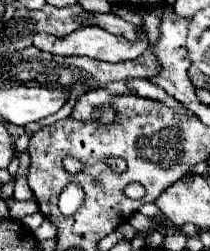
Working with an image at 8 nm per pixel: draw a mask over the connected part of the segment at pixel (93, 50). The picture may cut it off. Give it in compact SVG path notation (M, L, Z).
M86 26L86 28L74 30L72 34L68 34L64 38L56 38L52 34L36 34L34 46L38 50L50 52L50 54L60 54L60 56L88 56L88 58L94 58L94 60L120 62L120 60L134 60L134 58L138 58L150 46L150 40L148 40L146 26L140 26L140 38L136 42L128 42L128 38L110 34L110 32L106 32L106 30L98 28L98 26Z

